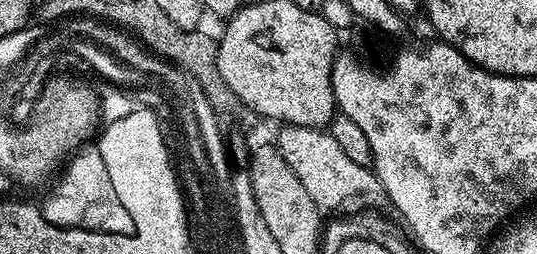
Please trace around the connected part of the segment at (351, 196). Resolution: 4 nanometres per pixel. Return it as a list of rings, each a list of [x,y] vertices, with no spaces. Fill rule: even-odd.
[[[287,125],[281,126],[279,130],[280,136],[274,139],[274,145],[282,153],[286,165],[294,169],[298,181],[302,181],[306,193],[310,193],[314,205],[321,212],[343,212],[356,205],[351,203],[356,203],[359,199],[364,202],[361,204],[372,209],[383,208],[388,203],[388,194],[384,192],[384,186],[380,184],[375,170],[372,167],[354,165],[354,161],[350,161],[350,157],[346,157],[346,152],[339,147],[338,141],[334,141],[331,130]]]

